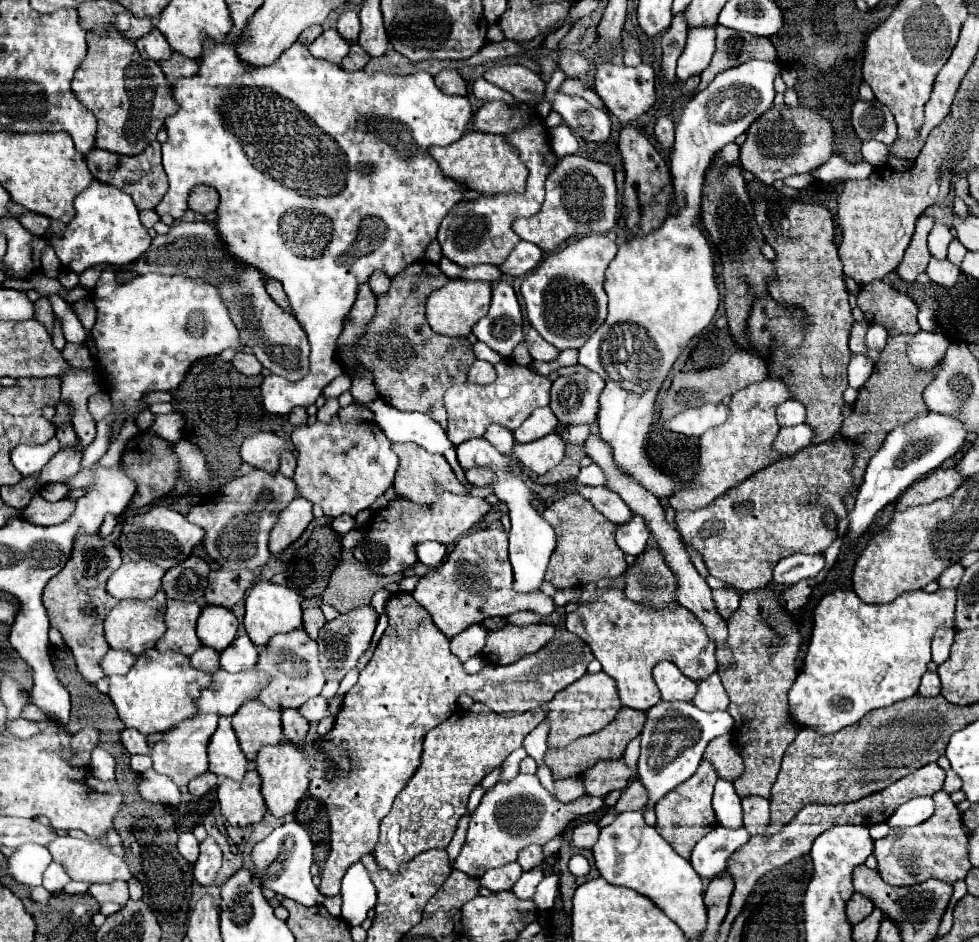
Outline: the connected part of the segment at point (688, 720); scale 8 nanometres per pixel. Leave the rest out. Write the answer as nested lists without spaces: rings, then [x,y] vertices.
[[[659,702],[647,710],[643,726],[641,758],[637,764],[637,778],[643,778],[643,786],[649,790],[647,808],[655,806],[669,790],[691,778],[701,762],[707,744],[733,730],[733,718],[729,712],[703,712],[691,702]]]

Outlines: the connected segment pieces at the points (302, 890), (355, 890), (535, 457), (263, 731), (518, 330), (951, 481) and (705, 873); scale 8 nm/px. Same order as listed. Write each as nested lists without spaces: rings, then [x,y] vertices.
[[[289,820],[275,828],[265,840],[255,844],[253,848],[253,866],[255,866],[255,878],[261,882],[263,888],[271,888],[277,894],[295,900],[303,906],[321,906],[325,896],[317,890],[311,878],[311,864],[313,864],[313,842],[309,838],[309,832],[297,822]]]
[[[355,862],[343,876],[341,900],[343,900],[341,918],[349,926],[359,926],[367,918],[367,912],[375,906],[377,892],[369,878],[369,872],[361,862]]]
[[[553,432],[529,444],[515,444],[513,454],[521,466],[529,468],[535,474],[545,474],[561,462],[565,454],[565,442],[559,434]]]
[[[249,700],[243,704],[237,714],[231,716],[239,746],[249,762],[257,758],[257,752],[263,746],[279,744],[283,738],[281,712],[265,708],[259,700]]]
[[[505,280],[493,284],[489,314],[475,324],[473,334],[503,358],[511,356],[513,348],[523,340],[523,314],[511,284]]]
[[[937,468],[937,472],[931,472],[927,478],[913,484],[913,488],[909,488],[909,492],[905,492],[899,498],[895,508],[905,510],[911,506],[919,506],[919,504],[931,504],[939,498],[953,494],[961,484],[963,484],[963,478],[957,470]]]
[[[715,826],[713,832],[701,838],[701,842],[693,850],[691,864],[695,872],[703,878],[715,878],[727,868],[727,858],[747,840],[749,834],[745,832],[745,828],[731,830],[731,828]]]

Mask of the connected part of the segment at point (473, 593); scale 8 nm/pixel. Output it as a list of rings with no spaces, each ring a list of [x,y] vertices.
[[[475,530],[463,536],[445,564],[429,570],[419,578],[417,588],[413,590],[415,600],[427,608],[437,628],[451,640],[467,626],[483,622],[493,616],[511,616],[519,610],[533,610],[537,614],[555,612],[555,604],[543,592],[519,594],[513,590],[513,572],[507,558],[507,534],[503,530]]]

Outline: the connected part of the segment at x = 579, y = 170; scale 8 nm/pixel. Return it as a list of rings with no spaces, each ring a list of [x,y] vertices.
[[[579,154],[563,156],[557,160],[553,172],[547,176],[545,202],[531,218],[517,218],[513,230],[521,240],[537,244],[543,252],[551,252],[569,238],[607,234],[617,224],[617,188],[613,168],[593,158]]]

